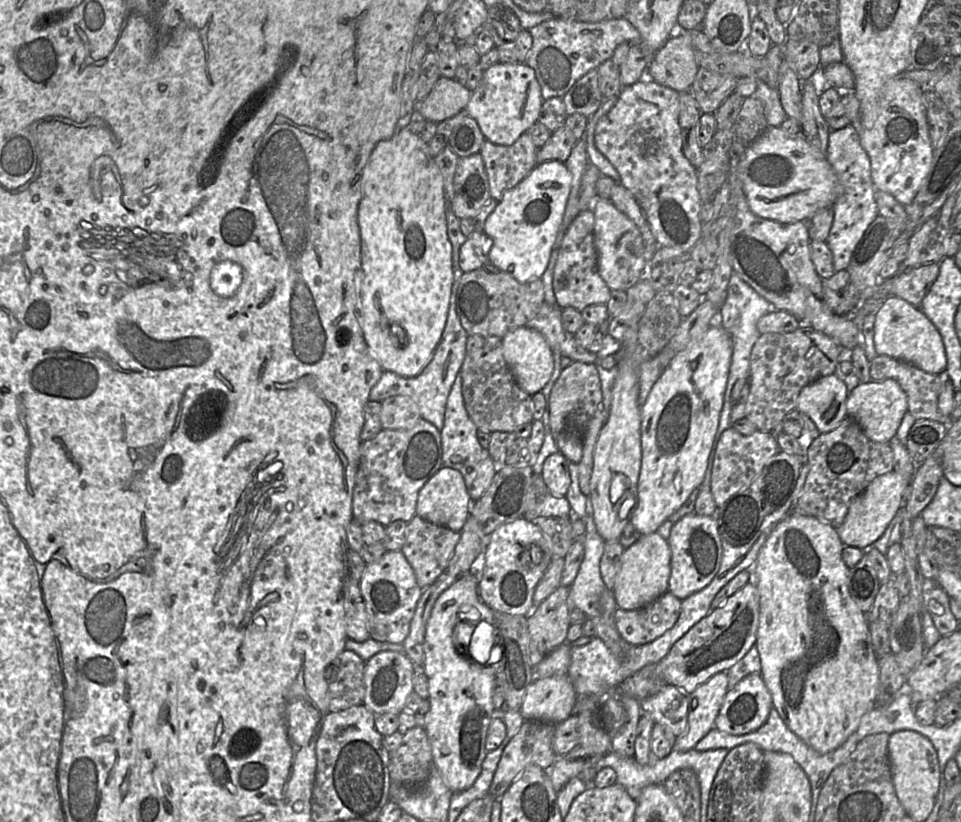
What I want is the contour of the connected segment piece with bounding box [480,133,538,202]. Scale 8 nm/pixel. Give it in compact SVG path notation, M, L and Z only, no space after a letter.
M527 133L509 146L484 141L480 154L493 199L499 202L507 190L519 184L533 170L537 165L537 150Z

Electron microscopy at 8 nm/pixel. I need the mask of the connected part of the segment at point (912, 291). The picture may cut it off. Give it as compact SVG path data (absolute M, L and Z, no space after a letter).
M929 263L899 271L889 278L891 280L890 295L904 299L920 308L922 300L938 277L939 270L939 263Z

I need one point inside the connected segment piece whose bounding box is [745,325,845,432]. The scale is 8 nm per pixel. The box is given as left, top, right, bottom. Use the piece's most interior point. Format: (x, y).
(781, 364)

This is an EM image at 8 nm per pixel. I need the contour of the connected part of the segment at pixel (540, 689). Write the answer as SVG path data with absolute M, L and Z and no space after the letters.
M567 674L534 679L523 698L520 712L525 720L558 724L576 705L577 694Z

